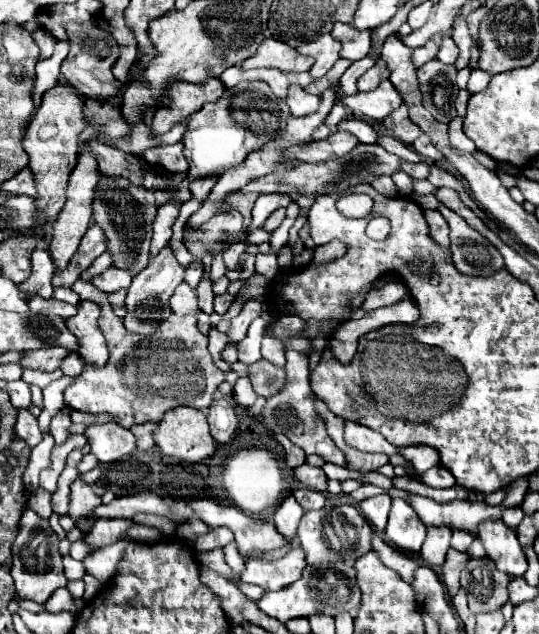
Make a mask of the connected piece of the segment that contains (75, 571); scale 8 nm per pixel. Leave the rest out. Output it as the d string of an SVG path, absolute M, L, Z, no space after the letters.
M66 555L63 557L64 574L68 581L80 580L84 577L85 568L83 563L78 560L74 560L72 556Z

